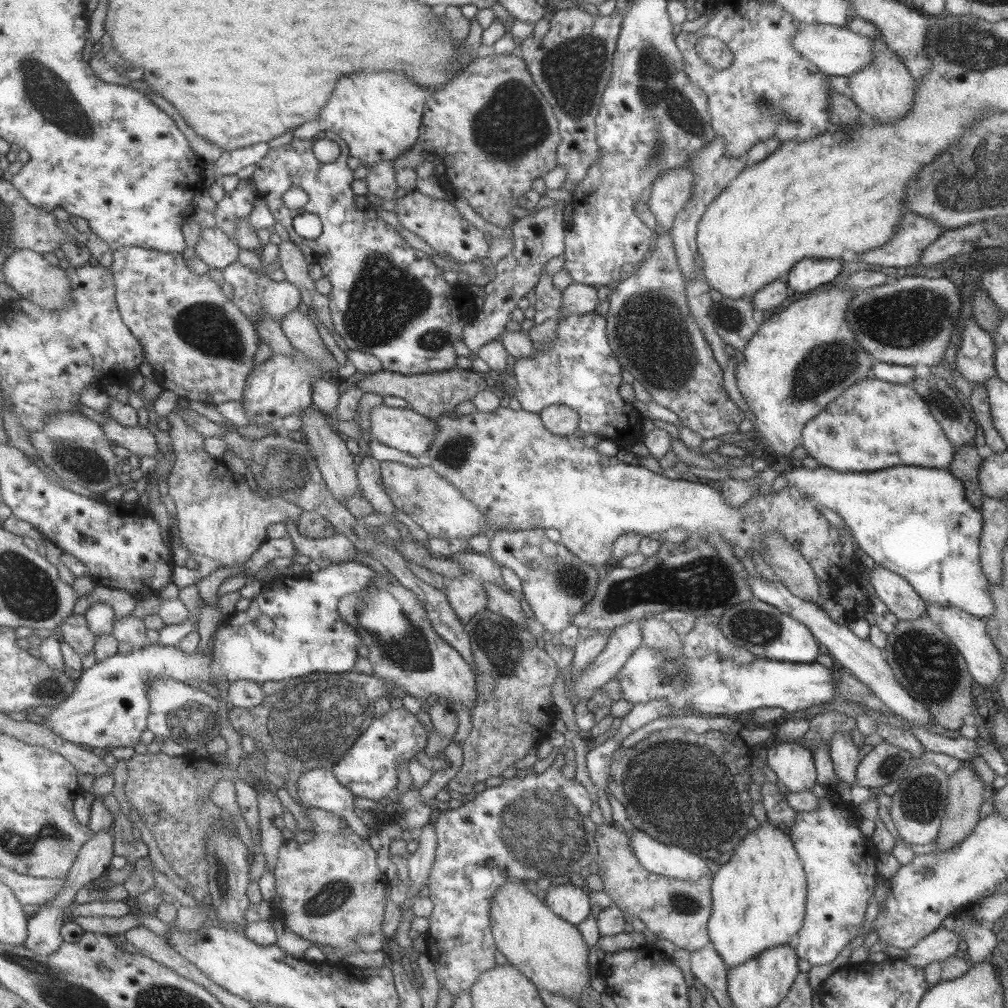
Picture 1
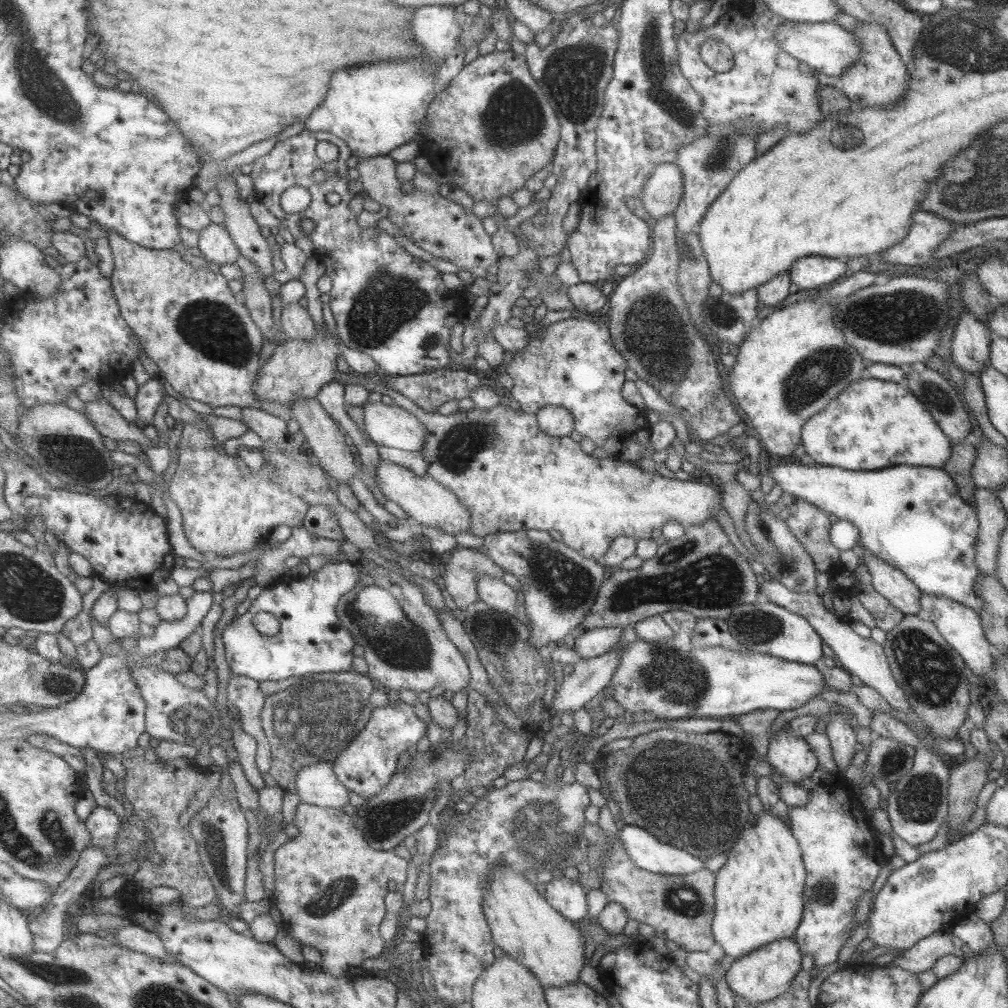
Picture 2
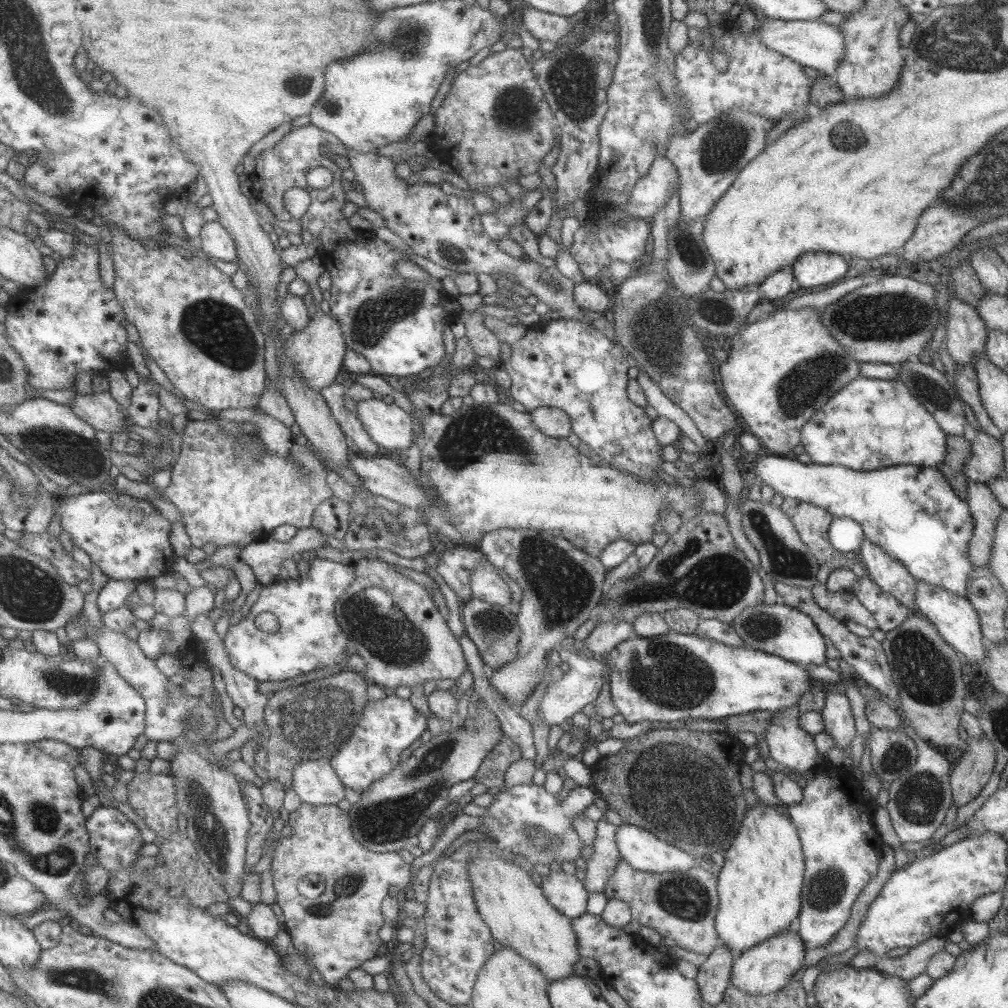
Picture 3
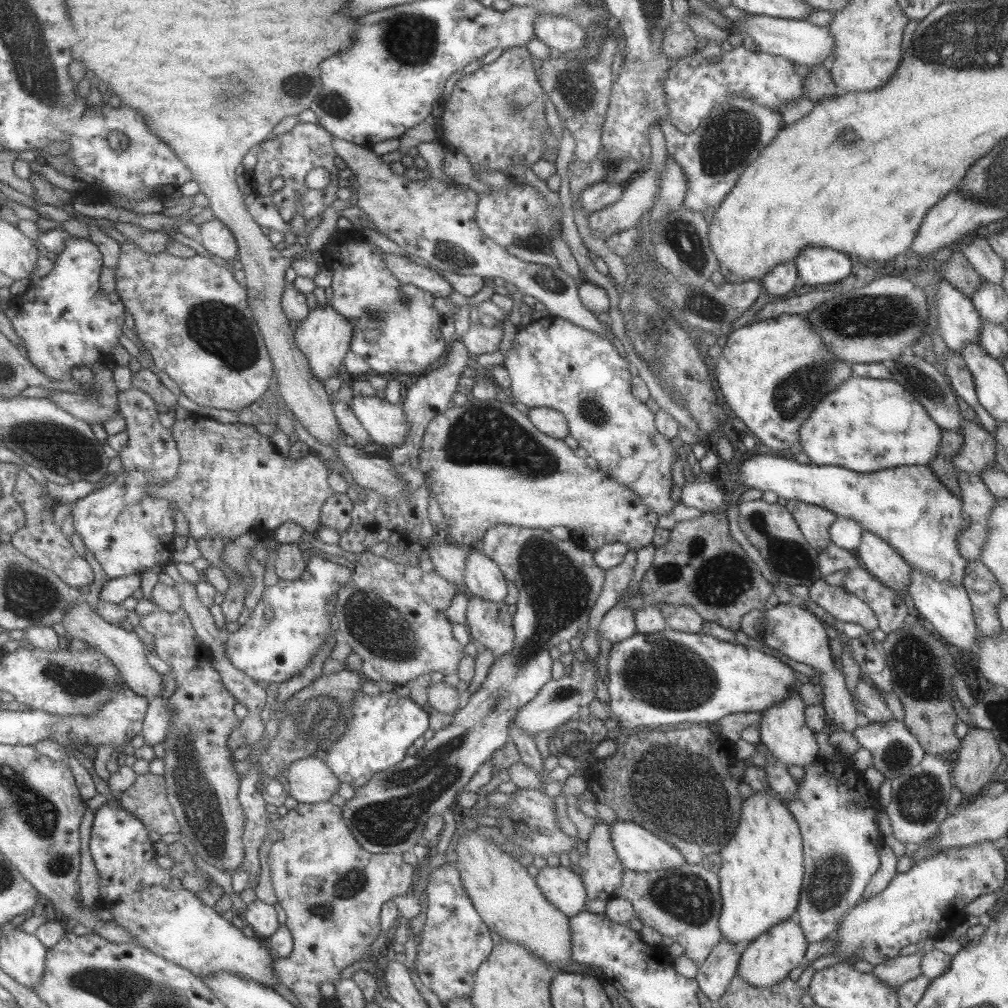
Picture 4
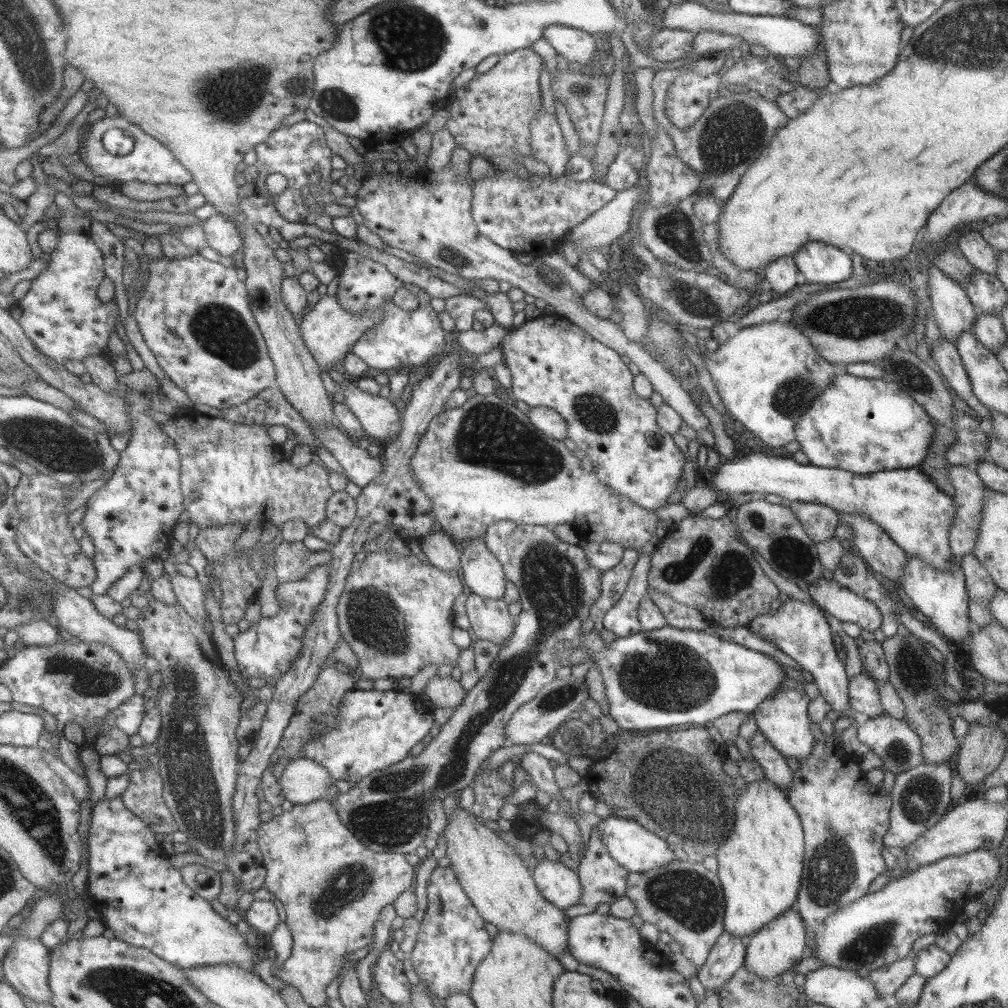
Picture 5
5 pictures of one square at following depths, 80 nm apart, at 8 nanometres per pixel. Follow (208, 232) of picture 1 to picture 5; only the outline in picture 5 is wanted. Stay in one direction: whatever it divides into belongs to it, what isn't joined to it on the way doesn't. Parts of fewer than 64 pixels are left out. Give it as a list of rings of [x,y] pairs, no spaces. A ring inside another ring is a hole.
[[[215,212],[203,221],[208,246],[217,253],[232,257],[244,245],[237,225],[226,216]]]

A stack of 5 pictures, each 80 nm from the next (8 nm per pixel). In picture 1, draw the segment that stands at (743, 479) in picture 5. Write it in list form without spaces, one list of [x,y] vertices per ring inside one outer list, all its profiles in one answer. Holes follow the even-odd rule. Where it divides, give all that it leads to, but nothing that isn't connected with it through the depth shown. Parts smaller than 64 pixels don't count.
[[[820,465],[814,469],[793,468],[781,472],[786,486],[800,490],[820,506],[836,512],[851,530],[852,538],[874,565],[899,576],[913,588],[921,601],[939,607],[959,609],[981,621],[993,614],[993,602],[987,592],[987,577],[979,564],[979,536],[982,514],[965,498],[963,483],[947,469],[922,466],[893,466],[871,472],[837,472]]]

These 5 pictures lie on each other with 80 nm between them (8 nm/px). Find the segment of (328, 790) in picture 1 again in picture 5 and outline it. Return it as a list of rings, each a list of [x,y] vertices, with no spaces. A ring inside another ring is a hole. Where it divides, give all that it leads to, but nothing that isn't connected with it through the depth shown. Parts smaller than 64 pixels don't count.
[[[307,757],[290,761],[277,773],[283,792],[294,805],[310,804],[324,798],[327,786],[333,782],[321,763]]]

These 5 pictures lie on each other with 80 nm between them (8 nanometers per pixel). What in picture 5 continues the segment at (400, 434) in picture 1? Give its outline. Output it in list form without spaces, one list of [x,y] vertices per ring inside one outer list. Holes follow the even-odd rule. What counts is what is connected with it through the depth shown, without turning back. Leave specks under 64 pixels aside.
[[[355,379],[349,380],[348,387],[341,385],[339,393],[343,393],[343,403],[360,422],[367,437],[383,440],[384,444],[396,438],[401,430],[402,415],[390,398],[359,390]]]

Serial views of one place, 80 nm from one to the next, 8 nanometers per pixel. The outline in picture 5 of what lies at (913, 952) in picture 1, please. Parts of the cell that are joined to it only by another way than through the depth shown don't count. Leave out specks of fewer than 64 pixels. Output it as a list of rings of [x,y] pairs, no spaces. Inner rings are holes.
[[[910,954],[894,960],[891,964],[870,970],[867,977],[875,985],[879,998],[885,1001],[885,1004],[893,1006],[896,1004],[893,998],[895,992],[915,973],[915,959],[913,954]]]

